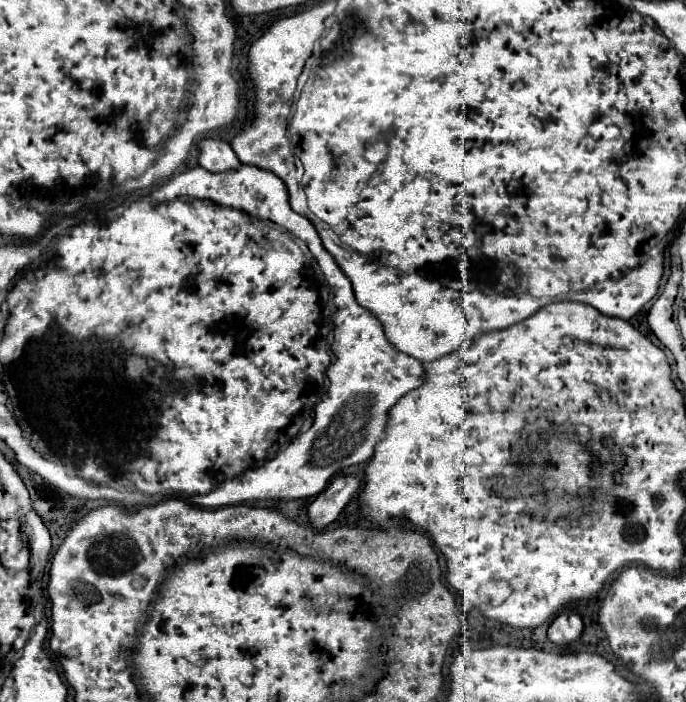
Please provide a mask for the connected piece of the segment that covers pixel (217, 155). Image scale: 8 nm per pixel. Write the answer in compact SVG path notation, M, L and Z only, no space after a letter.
M205 139L201 141L201 153L199 153L199 165L211 173L225 173L235 171L241 167L241 161L237 159L235 151L229 143L219 139Z

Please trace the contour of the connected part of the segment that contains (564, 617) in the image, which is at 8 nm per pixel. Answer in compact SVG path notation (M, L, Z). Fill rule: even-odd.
M561 611L549 625L549 639L557 645L567 645L575 639L579 639L583 631L583 621L577 611Z

